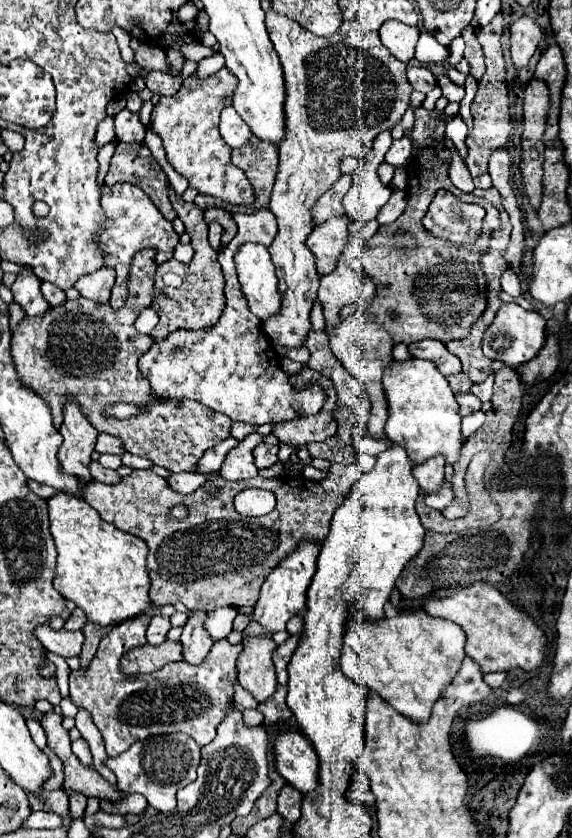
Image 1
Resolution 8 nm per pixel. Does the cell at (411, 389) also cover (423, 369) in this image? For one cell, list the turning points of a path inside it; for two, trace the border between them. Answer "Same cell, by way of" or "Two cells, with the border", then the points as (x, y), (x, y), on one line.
Same cell, by way of (412, 382)

